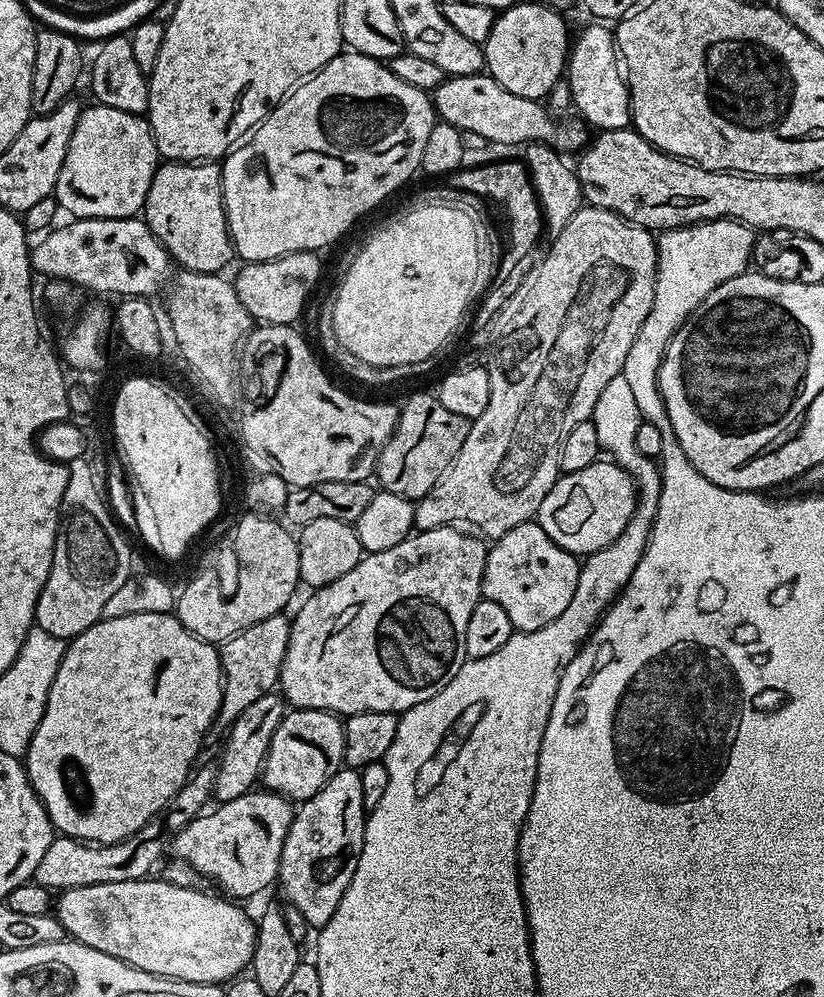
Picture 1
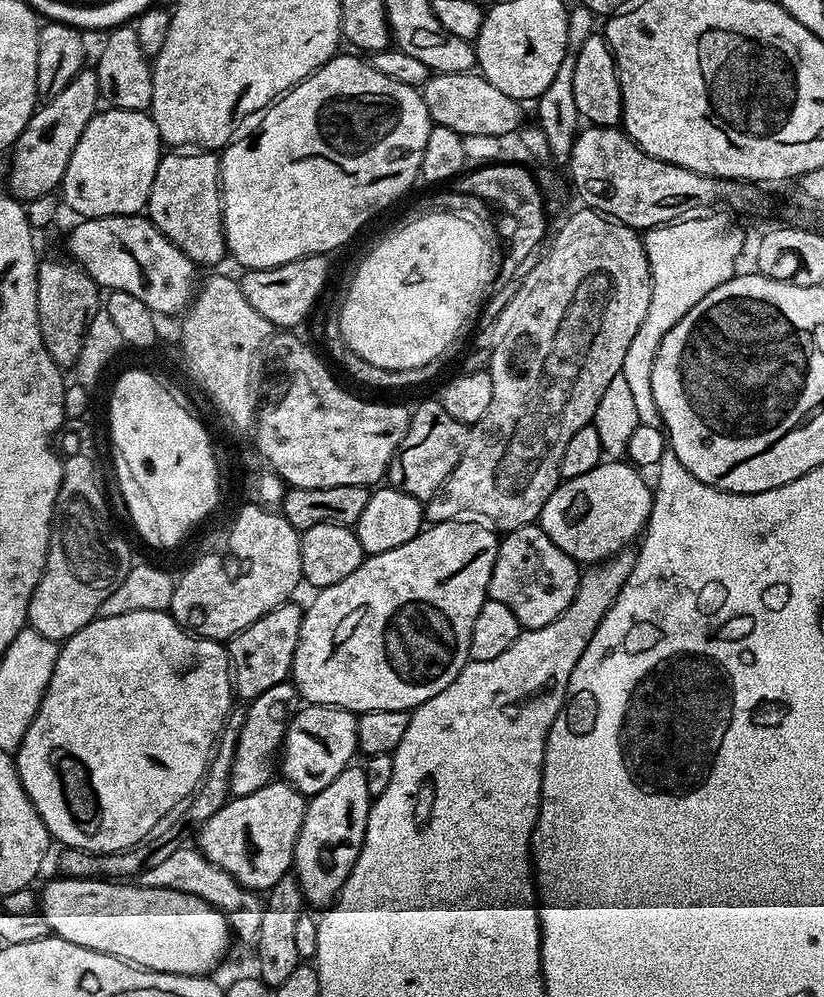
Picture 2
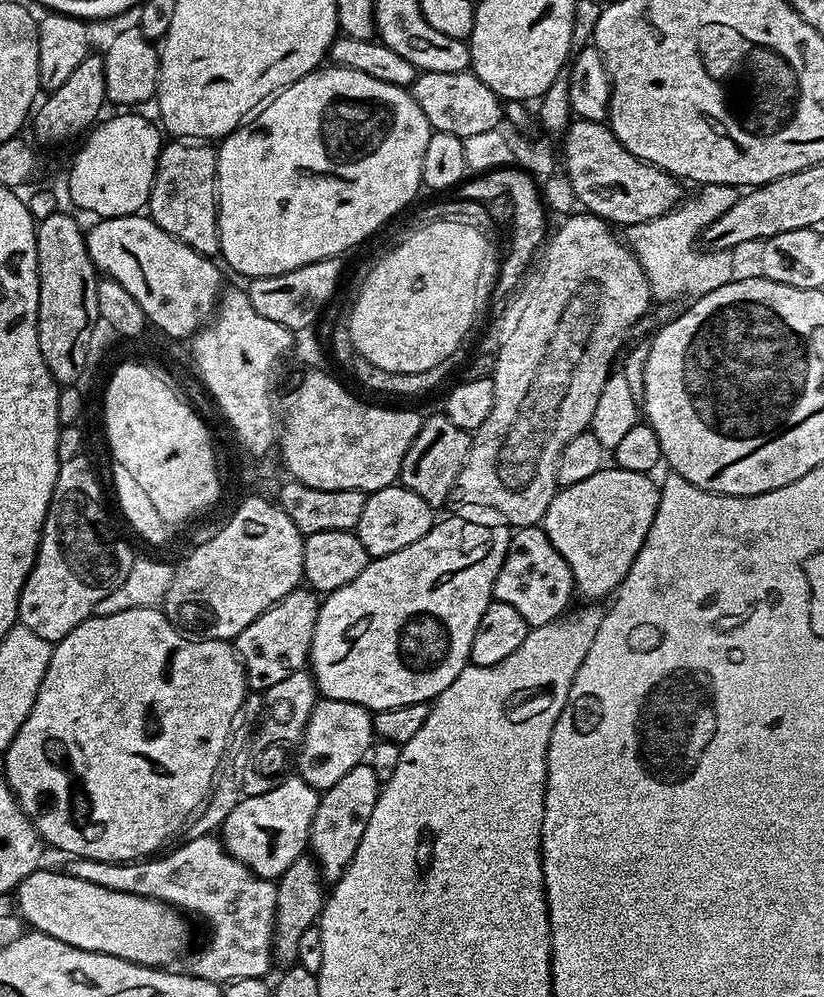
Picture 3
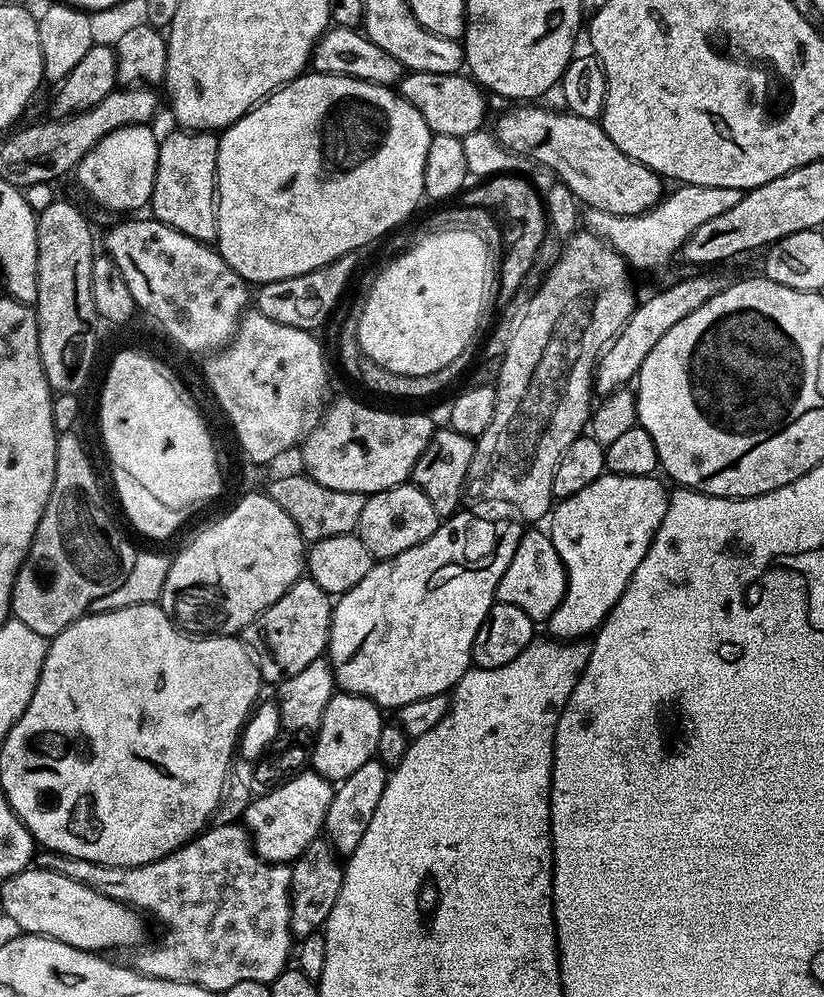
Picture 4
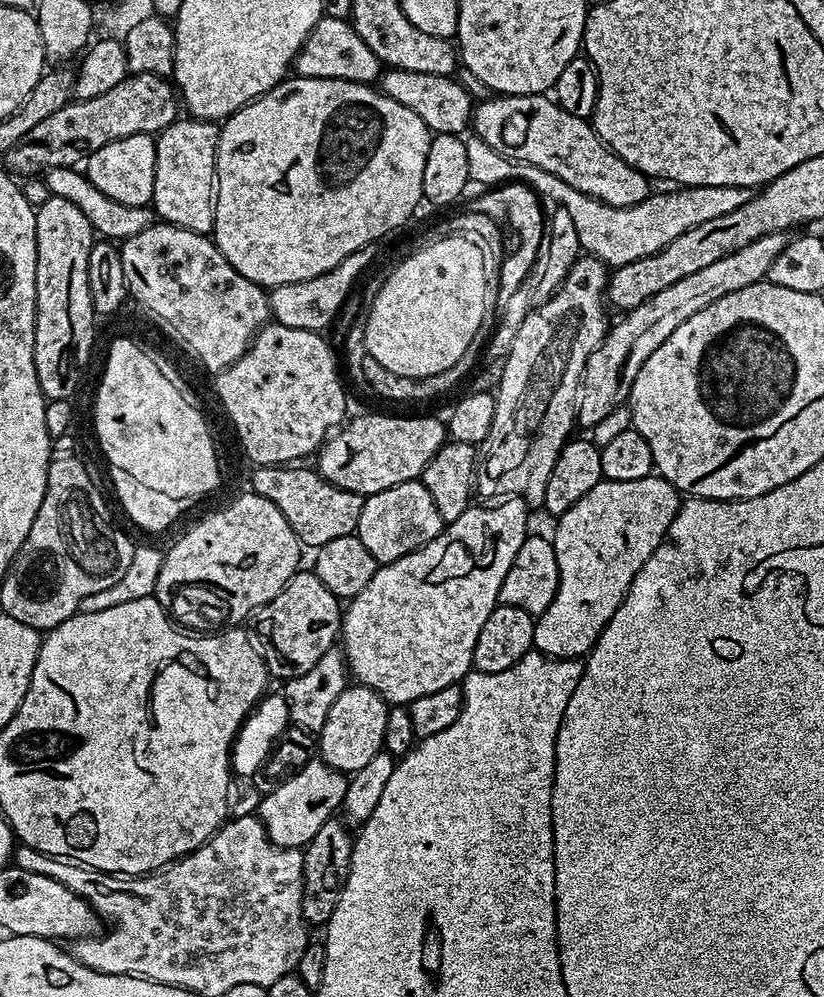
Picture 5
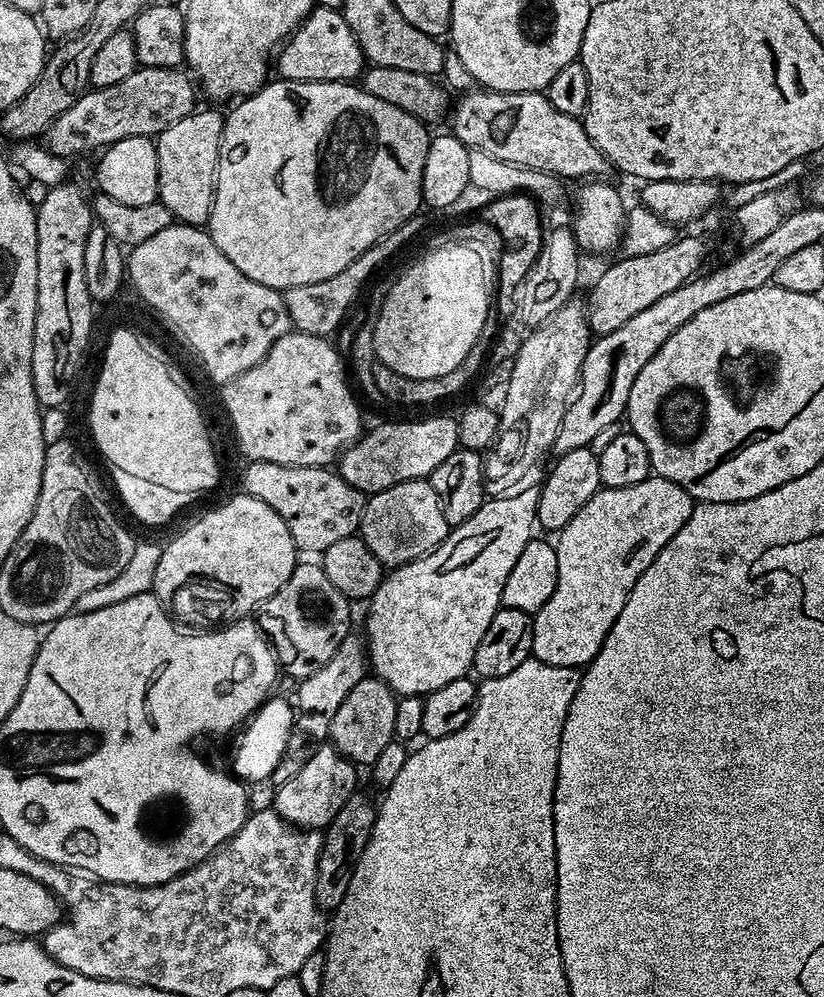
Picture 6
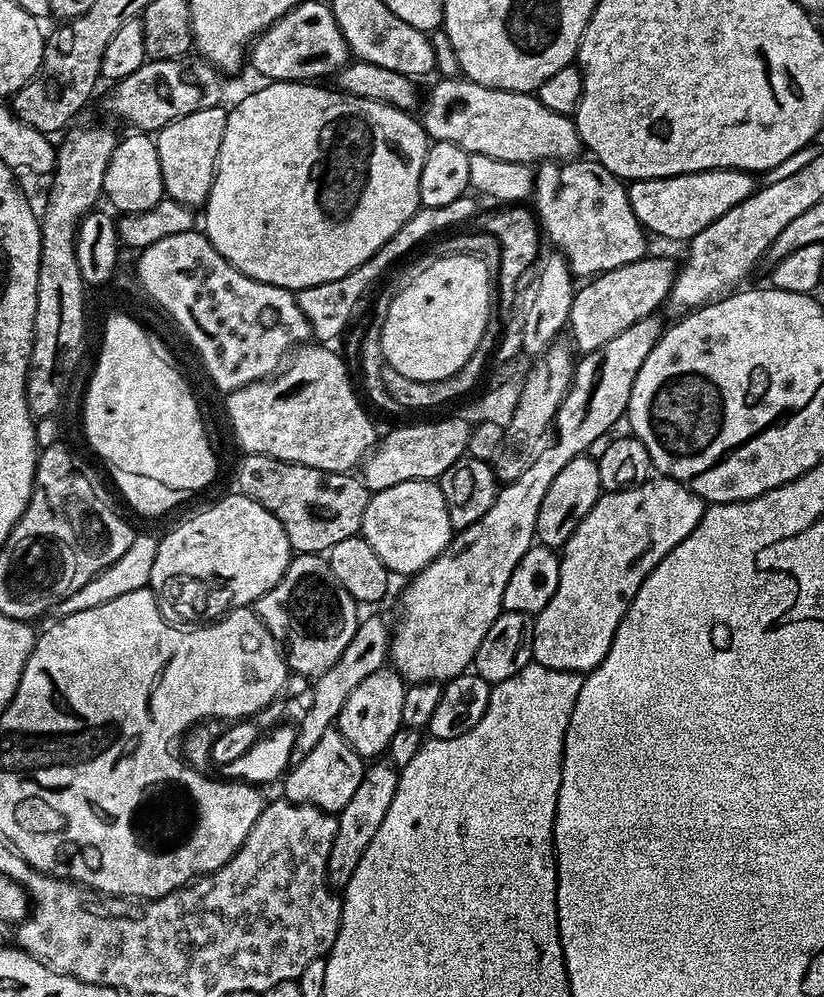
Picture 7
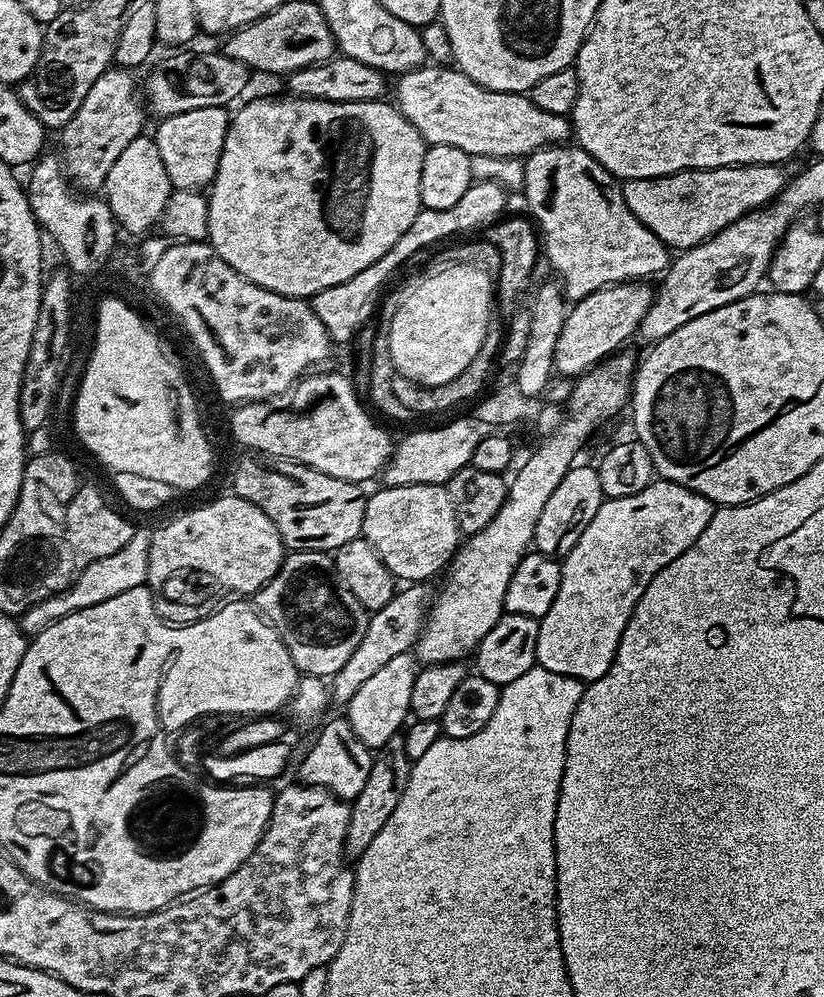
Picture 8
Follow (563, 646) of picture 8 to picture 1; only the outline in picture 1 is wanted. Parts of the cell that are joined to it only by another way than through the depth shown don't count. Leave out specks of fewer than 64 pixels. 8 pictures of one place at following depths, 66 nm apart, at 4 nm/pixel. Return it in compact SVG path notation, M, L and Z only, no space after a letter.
M608 458L595 460L582 470L561 475L554 482L550 494L542 498L542 506L534 517L535 523L550 534L562 550L571 552L577 558L602 550L626 530L626 522L636 509L636 482L626 469Z

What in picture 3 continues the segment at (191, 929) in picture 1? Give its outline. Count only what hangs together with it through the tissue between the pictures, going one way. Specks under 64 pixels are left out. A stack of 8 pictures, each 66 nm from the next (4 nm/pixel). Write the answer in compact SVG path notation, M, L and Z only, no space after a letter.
M67 871L31 872L21 884L14 889L15 911L25 920L29 929L46 934L50 938L58 938L58 942L66 942L78 950L101 952L107 956L117 956L129 960L132 964L145 966L168 966L172 955L184 944L188 936L189 921L170 904L160 900L150 900L146 896L110 890L106 886L98 886L89 880L69 876Z

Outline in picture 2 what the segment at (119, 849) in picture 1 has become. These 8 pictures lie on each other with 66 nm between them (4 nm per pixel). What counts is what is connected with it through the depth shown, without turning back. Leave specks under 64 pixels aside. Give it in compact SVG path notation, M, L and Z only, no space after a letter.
M238 704L228 713L227 720L216 742L212 759L209 760L208 769L199 787L187 801L179 803L178 806L174 806L173 810L165 814L163 819L156 824L153 834L148 839L124 852L97 854L83 852L77 848L64 848L60 856L60 868L64 871L61 873L68 878L121 878L126 880L139 875L146 868L153 868L163 859L168 858L174 850L180 848L183 843L181 836L189 830L190 826L199 827L210 819L218 809L221 809L230 798L229 774L233 766L233 758L236 756L238 735L241 734L242 725L246 722L247 708L247 705Z

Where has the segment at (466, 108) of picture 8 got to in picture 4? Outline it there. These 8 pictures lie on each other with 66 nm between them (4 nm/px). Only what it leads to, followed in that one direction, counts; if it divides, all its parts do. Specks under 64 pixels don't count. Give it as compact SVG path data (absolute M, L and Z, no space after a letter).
M512 106L501 111L497 115L501 116L496 120L496 128L494 127L496 140L514 154L529 156L537 165L545 164L553 172L553 177L564 183L581 205L606 210L610 214L637 216L653 208L665 195L666 184L662 177L642 166L642 162L631 160L626 154L622 154L622 150L614 146L614 142L604 133L604 128L597 121L574 116L567 110L551 112L548 108L532 107L536 106Z

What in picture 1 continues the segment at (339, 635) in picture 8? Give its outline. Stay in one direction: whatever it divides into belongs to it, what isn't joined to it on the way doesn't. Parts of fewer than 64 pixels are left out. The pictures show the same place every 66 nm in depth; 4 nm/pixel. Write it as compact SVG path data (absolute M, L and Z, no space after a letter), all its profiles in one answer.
M281 614L262 618L262 622L254 622L246 630L232 636L219 645L220 669L224 675L224 693L220 703L220 713L216 716L216 724L230 726L255 700L262 694L273 691L279 685L282 662L286 658L286 646L290 646L291 619Z

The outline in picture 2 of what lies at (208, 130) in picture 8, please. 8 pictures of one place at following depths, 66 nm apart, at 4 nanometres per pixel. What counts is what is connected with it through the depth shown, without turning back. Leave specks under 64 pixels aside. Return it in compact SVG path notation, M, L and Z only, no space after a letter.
M212 150L165 151L150 186L146 215L197 266L218 263L228 252L224 240L224 205L220 199L220 156Z

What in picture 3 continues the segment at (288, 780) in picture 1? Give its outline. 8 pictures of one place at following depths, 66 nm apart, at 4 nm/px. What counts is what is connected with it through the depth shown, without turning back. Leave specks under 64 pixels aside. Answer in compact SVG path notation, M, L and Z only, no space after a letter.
M317 699L294 757L295 771L317 790L326 790L334 786L338 778L346 778L346 774L350 774L350 770L354 770L354 766L367 757L374 743L372 718L373 713L354 702Z

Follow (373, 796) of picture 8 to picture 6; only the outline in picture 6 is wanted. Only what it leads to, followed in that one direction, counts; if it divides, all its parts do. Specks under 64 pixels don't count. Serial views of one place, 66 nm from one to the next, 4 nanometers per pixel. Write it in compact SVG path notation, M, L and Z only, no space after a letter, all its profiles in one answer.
M360 790L353 792L351 798L346 802L346 806L342 806L342 810L338 810L338 814L334 814L334 818L322 832L324 841L318 854L314 894L320 907L325 910L334 910L340 905L342 898L346 898L350 878L354 874L362 850L368 844L372 827L376 821L377 805L374 800L372 804L371 798L363 796L362 792Z

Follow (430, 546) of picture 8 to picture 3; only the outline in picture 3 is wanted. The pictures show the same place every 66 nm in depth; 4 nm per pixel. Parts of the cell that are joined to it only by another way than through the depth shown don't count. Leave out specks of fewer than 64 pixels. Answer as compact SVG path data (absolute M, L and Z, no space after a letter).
M399 483L386 486L377 492L365 495L362 506L362 518L358 518L358 526L354 530L356 537L366 546L369 557L375 558L394 554L394 550L403 550L410 542L418 542L425 536L434 523L434 510L414 490L401 486Z

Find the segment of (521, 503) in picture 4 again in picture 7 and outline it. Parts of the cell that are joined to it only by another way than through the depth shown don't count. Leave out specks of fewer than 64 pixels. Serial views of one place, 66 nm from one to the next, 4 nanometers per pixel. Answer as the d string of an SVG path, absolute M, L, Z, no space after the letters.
M551 343L539 357L540 365L530 369L528 377L523 377L517 409L514 410L514 416L504 429L504 448L494 461L497 477L501 481L519 480L520 475L533 464L553 427L560 403L564 401L564 396L572 387L574 352L567 343L566 345L560 343Z

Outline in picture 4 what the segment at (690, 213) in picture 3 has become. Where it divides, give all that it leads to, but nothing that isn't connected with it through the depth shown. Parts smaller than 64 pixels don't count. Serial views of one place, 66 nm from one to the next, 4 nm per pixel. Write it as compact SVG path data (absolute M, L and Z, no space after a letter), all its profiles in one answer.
M680 184L673 188L676 189L673 192L671 189L653 208L637 216L588 208L582 216L583 227L611 244L613 250L633 269L660 268L675 252L677 255L683 249L686 238L694 234L702 222L710 222L710 218L722 214L722 210L730 210L730 206L735 206L742 195L741 189L730 186Z

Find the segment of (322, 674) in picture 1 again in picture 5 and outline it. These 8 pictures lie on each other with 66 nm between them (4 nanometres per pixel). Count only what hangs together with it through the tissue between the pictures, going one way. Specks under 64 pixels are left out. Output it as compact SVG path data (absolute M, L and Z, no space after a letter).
M504 498L493 508L470 506L424 548L414 550L393 564L381 564L366 587L347 601L342 612L342 651L348 671L359 683L374 690L392 706L408 706L413 700L451 684L460 684L473 671L474 642L486 618L500 599L506 570L522 542L530 535L529 505L520 498Z

